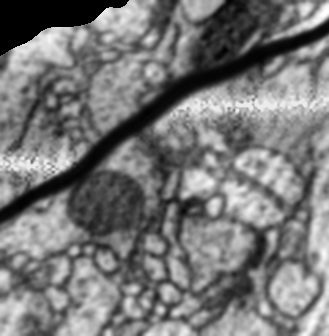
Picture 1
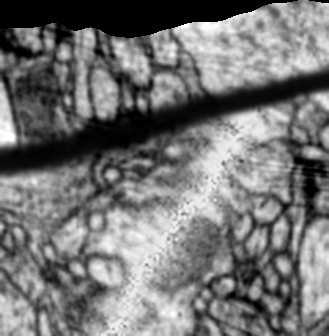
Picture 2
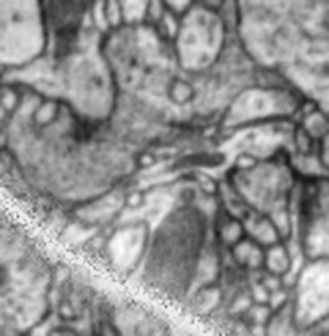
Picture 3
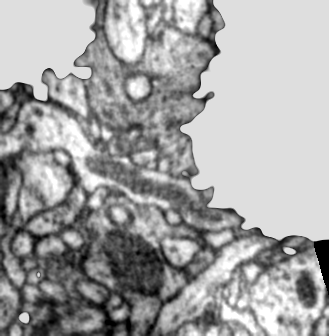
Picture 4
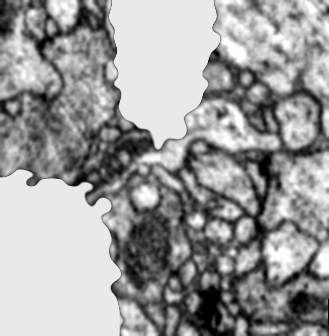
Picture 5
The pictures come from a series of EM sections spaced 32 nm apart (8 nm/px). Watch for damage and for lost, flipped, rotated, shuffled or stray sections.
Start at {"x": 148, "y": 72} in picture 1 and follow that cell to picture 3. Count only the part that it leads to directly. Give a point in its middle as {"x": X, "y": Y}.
{"x": 46, "y": 115}

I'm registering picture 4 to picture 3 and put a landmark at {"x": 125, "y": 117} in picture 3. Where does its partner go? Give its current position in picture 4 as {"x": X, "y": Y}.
{"x": 190, "y": 106}

